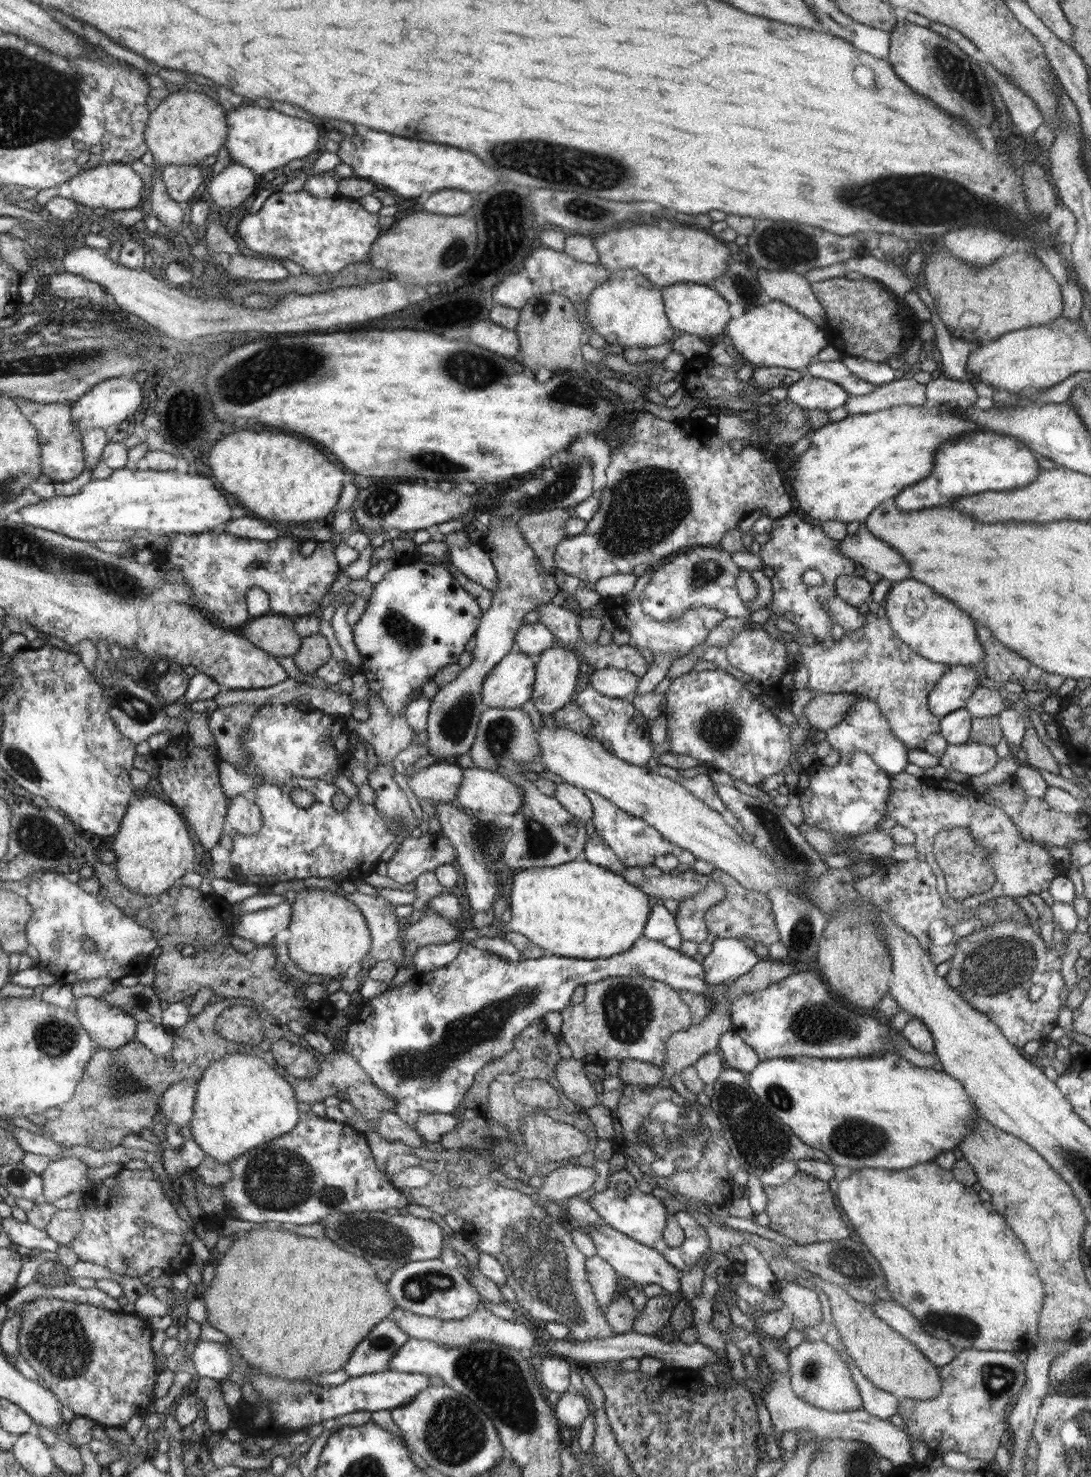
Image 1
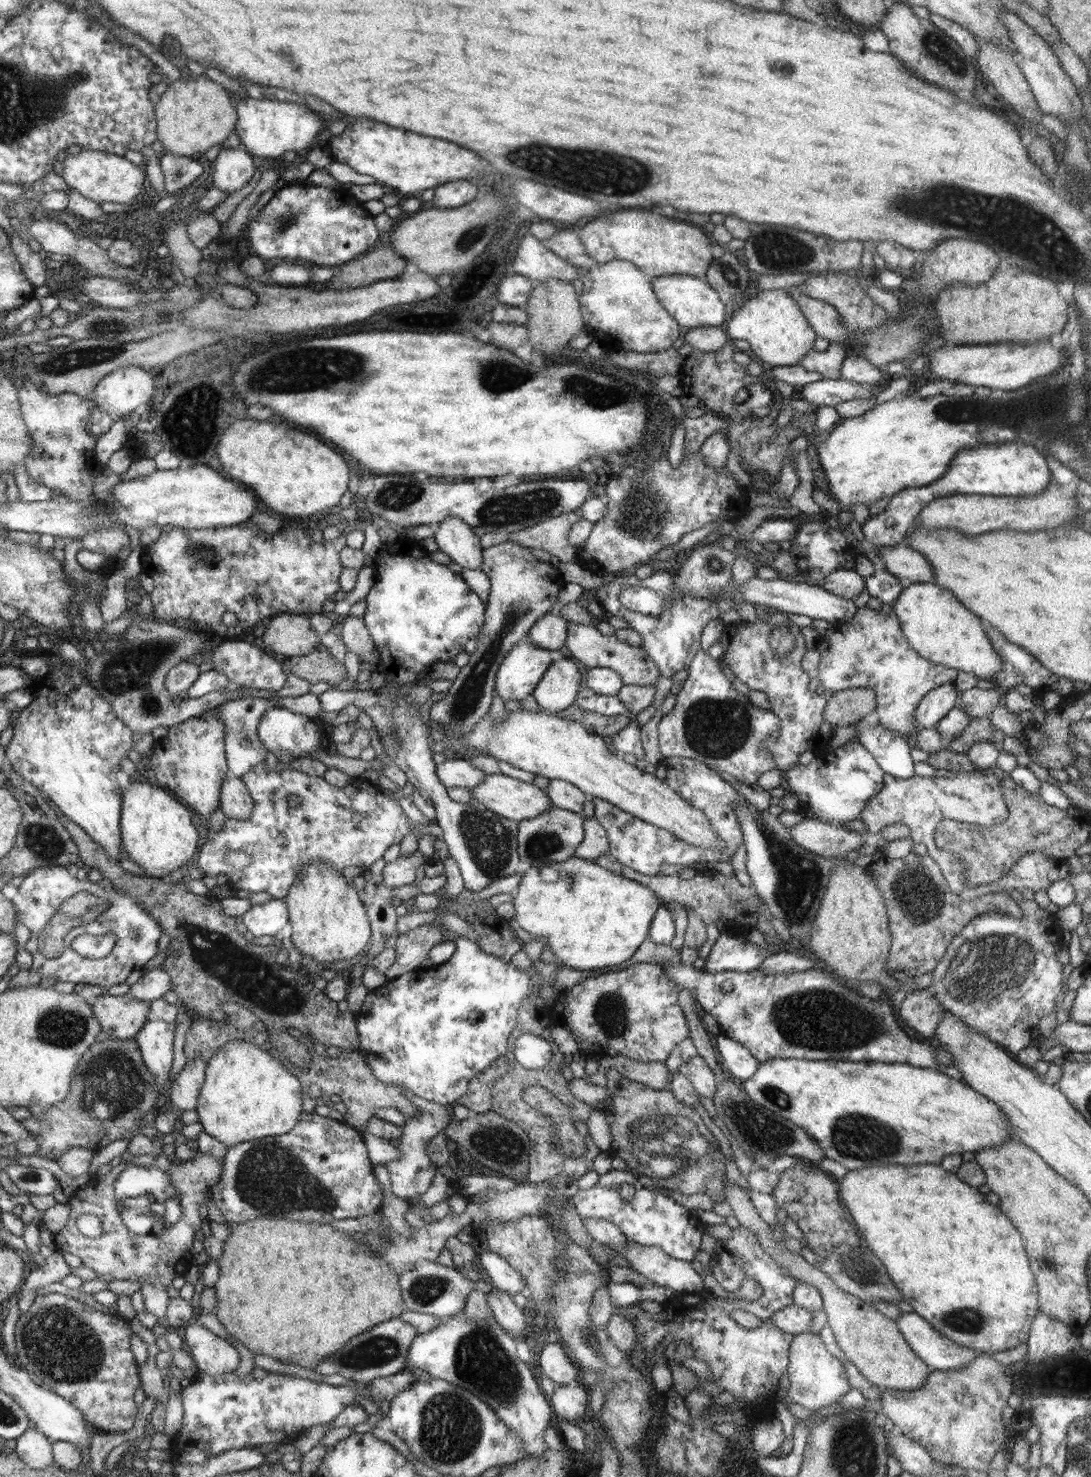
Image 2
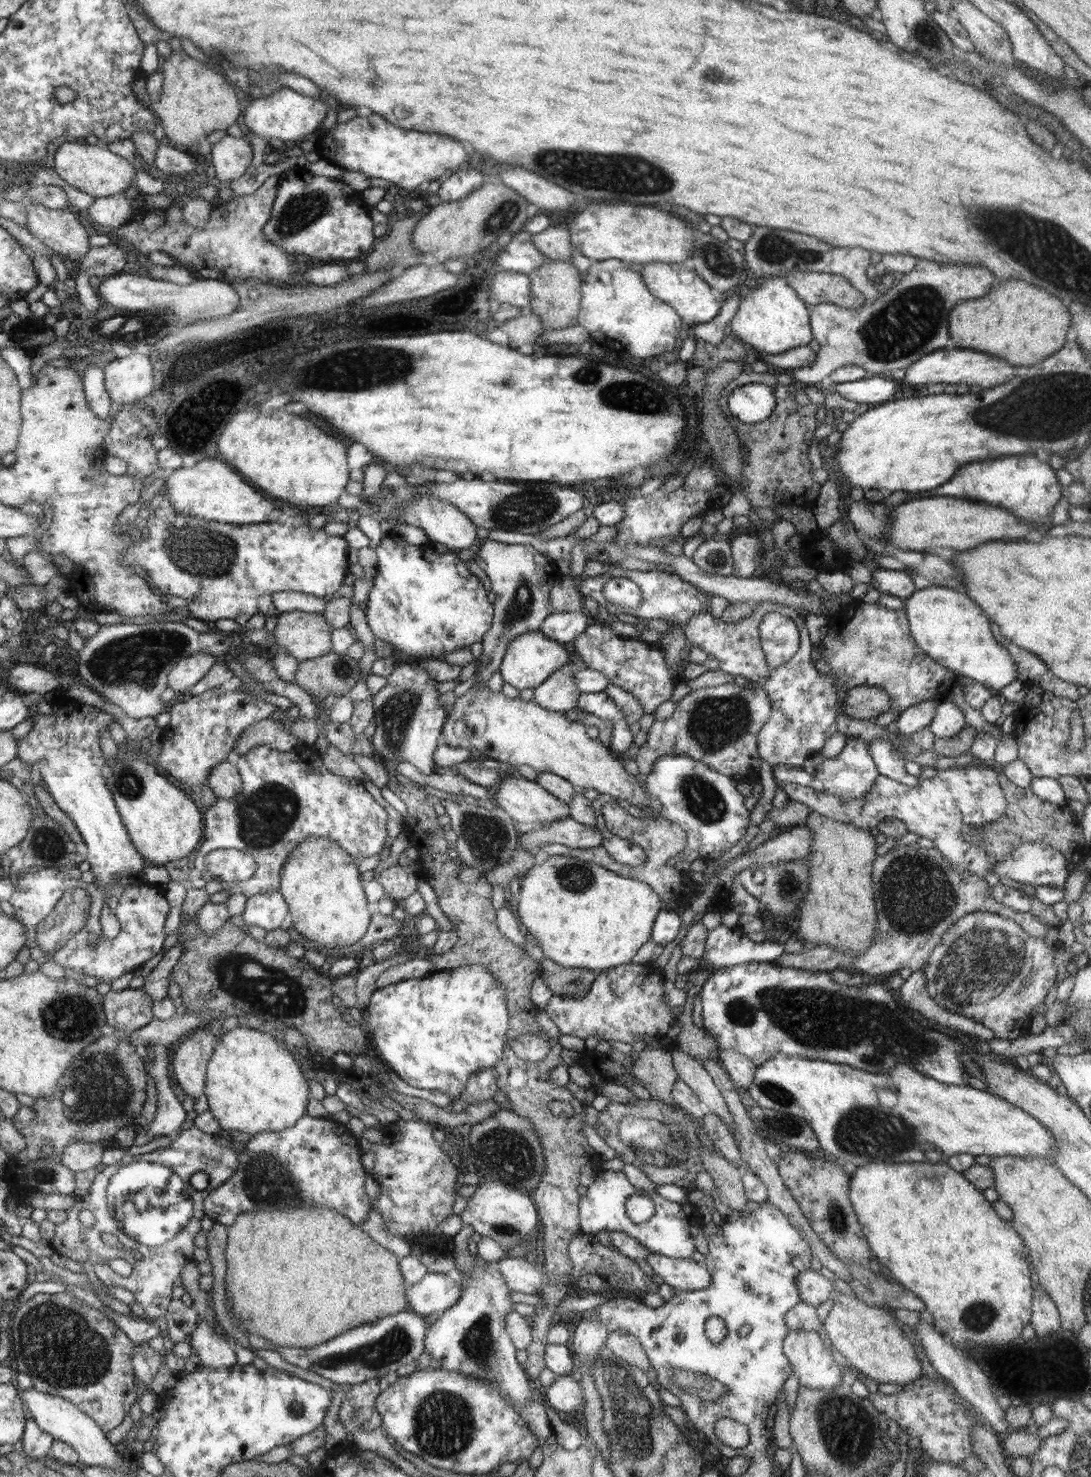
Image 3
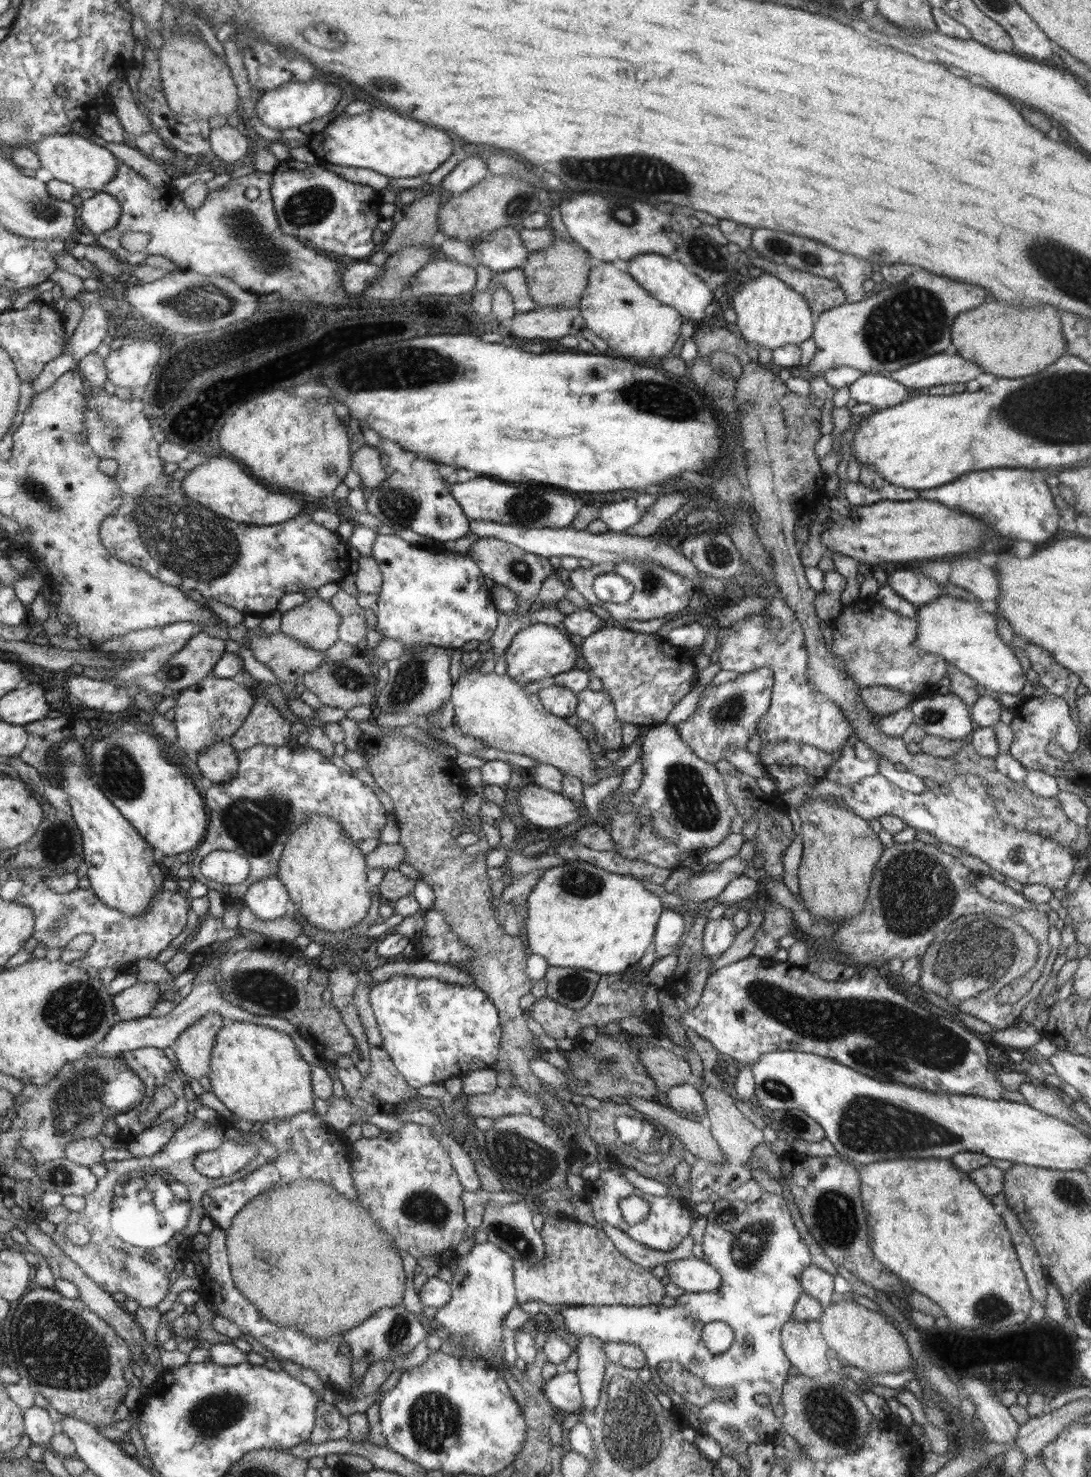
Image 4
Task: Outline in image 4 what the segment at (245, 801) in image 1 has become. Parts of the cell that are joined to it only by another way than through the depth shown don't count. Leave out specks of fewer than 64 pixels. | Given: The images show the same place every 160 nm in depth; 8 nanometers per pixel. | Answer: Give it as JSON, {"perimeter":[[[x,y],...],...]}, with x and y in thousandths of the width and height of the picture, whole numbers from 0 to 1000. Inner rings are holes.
{"perimeter":[[[197,502],[178,513],[185,525],[196,529],[209,529],[219,522],[219,510],[209,502]]]}

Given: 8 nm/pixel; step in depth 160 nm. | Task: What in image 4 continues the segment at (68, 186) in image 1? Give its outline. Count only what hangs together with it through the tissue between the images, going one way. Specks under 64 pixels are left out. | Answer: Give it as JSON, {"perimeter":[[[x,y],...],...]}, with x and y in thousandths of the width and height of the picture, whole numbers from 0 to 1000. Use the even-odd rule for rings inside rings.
{"perimeter":[[[68,89],[60,91],[44,92],[30,99],[38,114],[46,116],[49,122],[65,125],[71,129],[79,128],[95,131],[95,127],[103,121],[105,121],[109,114],[108,108],[101,102]]]}

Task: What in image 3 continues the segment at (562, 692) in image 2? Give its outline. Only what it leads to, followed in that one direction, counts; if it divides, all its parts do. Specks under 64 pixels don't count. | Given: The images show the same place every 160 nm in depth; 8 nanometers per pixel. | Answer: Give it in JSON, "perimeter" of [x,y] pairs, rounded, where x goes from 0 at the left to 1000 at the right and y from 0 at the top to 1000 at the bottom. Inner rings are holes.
{"perimeter":[[[513,454],[489,466],[489,474],[506,482],[516,483],[529,478],[532,469],[529,460]]]}

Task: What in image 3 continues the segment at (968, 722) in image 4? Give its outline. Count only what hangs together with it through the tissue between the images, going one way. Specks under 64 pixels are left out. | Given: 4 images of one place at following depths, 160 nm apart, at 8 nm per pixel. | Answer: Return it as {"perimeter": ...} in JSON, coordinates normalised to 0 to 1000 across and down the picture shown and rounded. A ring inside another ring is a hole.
{"perimeter":[[[869,471],[859,477],[858,484],[854,486],[852,494],[860,500],[873,500],[885,492],[885,485]]]}

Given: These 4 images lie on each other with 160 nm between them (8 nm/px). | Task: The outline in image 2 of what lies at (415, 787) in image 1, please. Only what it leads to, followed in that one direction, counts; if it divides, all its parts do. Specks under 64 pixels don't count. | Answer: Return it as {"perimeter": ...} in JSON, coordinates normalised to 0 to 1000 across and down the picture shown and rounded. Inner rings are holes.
{"perimeter":[[[409,514],[403,517],[400,517],[400,525],[401,528],[409,533],[414,534],[434,534],[443,530],[445,523],[438,519],[431,517],[426,514]]]}

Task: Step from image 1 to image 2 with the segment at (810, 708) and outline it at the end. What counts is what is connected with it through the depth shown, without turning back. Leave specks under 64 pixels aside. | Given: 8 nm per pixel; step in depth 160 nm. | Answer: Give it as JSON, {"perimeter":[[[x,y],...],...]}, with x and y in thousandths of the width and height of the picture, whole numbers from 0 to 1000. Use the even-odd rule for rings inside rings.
{"perimeter":[[[795,466],[775,466],[760,471],[755,488],[763,492],[783,492],[804,479],[804,469]]]}

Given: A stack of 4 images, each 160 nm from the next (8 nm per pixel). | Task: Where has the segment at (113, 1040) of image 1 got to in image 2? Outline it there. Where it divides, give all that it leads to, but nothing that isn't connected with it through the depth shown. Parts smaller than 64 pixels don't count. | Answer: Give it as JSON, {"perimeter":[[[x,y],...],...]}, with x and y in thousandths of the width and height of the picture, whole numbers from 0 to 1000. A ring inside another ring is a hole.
{"perimeter":[[[118,672],[113,674],[95,673],[84,680],[95,703],[123,703],[129,695],[139,689],[137,679],[125,677]]]}

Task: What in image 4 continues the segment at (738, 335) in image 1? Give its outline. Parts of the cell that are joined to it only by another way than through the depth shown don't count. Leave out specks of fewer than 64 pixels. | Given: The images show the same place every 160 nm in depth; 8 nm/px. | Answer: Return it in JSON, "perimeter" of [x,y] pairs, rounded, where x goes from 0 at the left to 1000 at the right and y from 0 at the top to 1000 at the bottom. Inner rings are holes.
{"perimeter":[[[699,185],[683,192],[671,201],[671,209],[676,213],[675,221],[678,227],[692,234],[702,234],[706,237],[720,233],[731,233],[745,227],[748,213],[741,204],[718,190]]]}

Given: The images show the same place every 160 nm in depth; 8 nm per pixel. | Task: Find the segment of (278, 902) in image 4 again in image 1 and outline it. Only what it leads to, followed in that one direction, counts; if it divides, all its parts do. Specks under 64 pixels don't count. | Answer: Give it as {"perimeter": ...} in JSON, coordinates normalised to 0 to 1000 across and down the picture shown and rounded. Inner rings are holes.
{"perimeter":[[[264,610],[239,617],[223,619],[214,632],[230,636],[237,641],[247,640],[257,630],[265,628],[267,624],[267,612]]]}

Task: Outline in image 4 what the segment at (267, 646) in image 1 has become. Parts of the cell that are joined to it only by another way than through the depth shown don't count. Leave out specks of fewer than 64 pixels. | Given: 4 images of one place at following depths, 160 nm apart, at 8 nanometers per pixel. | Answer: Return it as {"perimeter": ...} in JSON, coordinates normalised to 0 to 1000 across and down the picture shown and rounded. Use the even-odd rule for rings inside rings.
{"perimeter":[[[282,405],[279,410],[258,417],[257,427],[290,441],[301,441],[310,435],[313,418],[302,408]]]}

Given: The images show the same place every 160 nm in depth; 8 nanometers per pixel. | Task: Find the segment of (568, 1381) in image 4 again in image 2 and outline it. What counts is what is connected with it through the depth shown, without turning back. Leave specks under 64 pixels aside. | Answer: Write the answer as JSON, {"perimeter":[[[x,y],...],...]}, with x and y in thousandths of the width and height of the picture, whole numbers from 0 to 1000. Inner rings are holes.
{"perimeter":[[[530,936],[528,940],[521,938],[511,938],[505,947],[506,953],[513,961],[524,963],[528,960],[534,960],[539,955],[539,947],[537,947],[535,938]]]}

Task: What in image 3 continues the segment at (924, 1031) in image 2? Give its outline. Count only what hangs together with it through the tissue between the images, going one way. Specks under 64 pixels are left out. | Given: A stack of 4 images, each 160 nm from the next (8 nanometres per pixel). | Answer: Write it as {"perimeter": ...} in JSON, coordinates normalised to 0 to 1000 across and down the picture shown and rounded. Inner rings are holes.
{"perimeter":[[[845,657],[837,657],[836,660],[825,668],[823,675],[837,687],[841,688],[848,693],[861,696],[869,695],[877,701],[893,700],[896,703],[907,705],[911,699],[901,693],[866,683],[860,680],[850,671],[850,662]]]}

